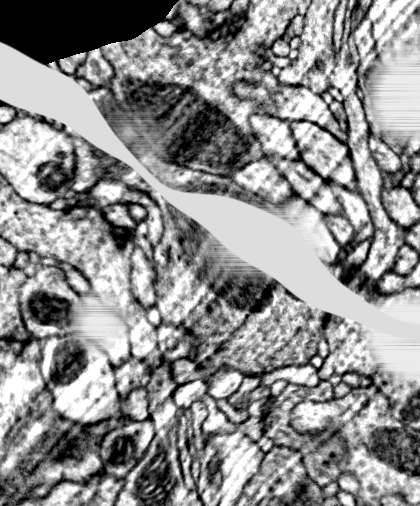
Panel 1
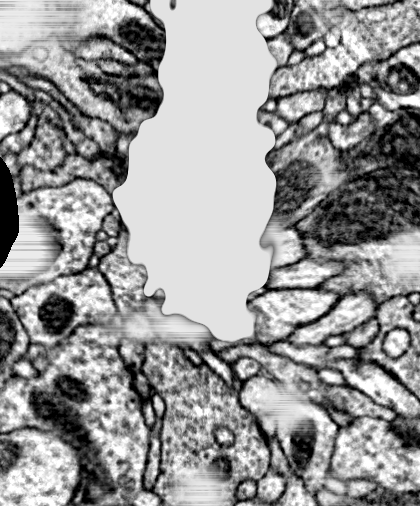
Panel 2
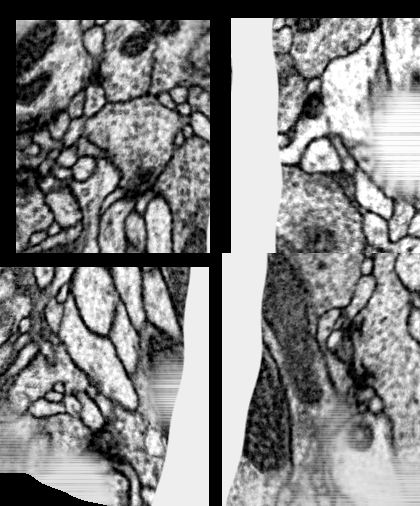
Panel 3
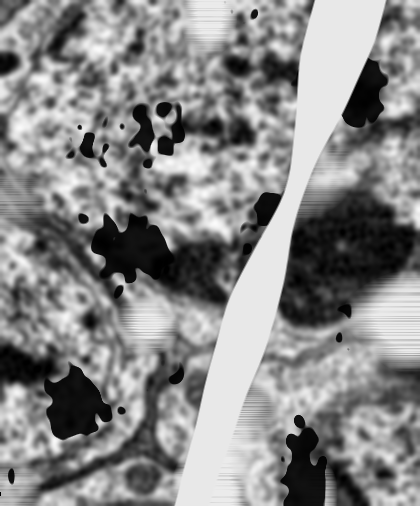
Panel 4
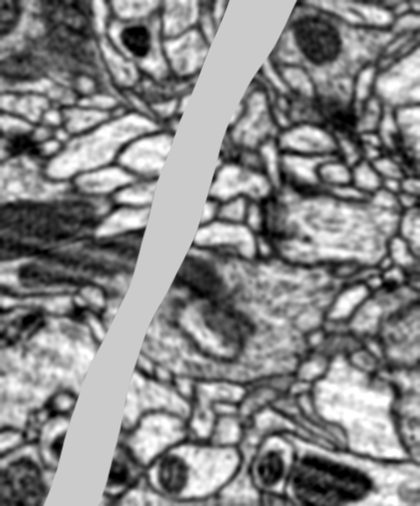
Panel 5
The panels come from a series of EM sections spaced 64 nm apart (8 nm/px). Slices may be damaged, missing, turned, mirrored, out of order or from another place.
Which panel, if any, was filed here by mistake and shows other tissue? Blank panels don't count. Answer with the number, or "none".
4

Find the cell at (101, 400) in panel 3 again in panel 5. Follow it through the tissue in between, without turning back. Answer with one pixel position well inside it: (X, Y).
(46, 148)

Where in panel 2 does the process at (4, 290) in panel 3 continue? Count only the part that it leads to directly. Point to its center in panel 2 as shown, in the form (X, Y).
(365, 450)

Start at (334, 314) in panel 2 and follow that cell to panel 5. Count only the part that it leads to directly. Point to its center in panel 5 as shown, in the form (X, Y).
(98, 147)

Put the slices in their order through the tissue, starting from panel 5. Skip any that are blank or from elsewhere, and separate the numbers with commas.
5, 3, 1, 2

